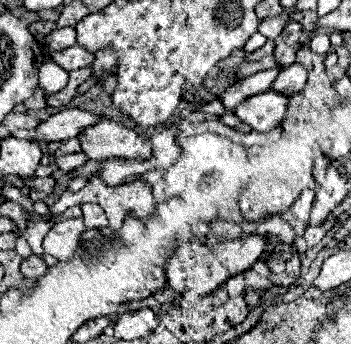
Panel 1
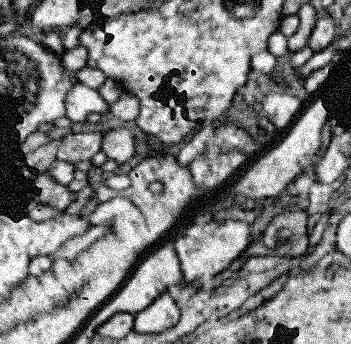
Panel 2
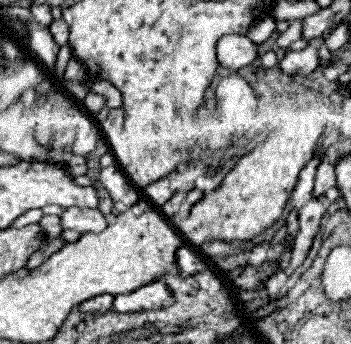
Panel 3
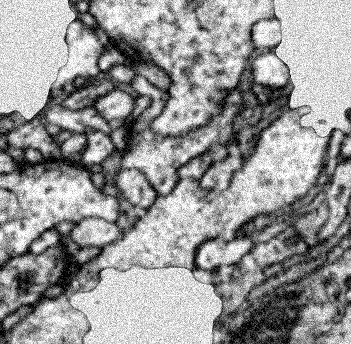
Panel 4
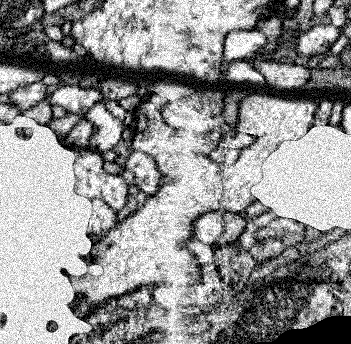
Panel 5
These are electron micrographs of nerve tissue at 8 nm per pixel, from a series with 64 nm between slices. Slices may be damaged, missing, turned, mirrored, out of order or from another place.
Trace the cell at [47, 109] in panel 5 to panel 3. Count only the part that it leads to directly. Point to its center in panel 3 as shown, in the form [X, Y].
[15, 140]

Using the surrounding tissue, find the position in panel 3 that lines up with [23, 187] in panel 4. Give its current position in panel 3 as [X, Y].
[7, 178]

